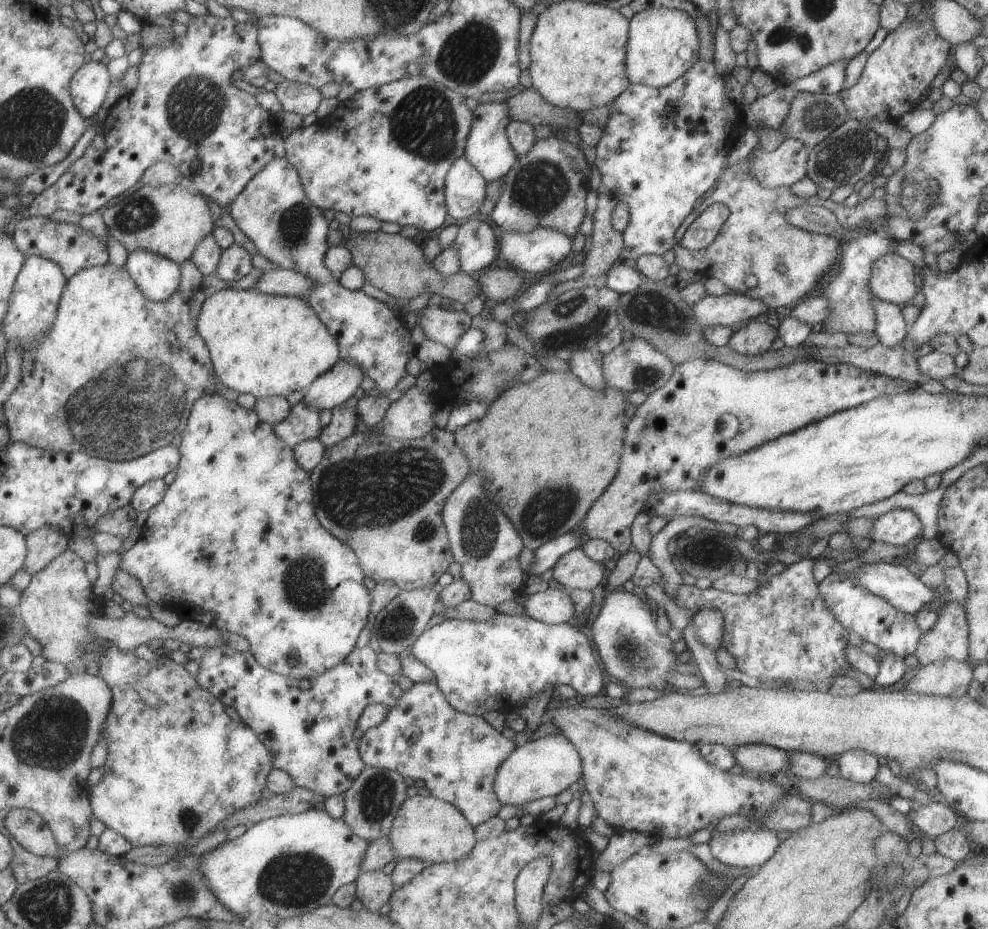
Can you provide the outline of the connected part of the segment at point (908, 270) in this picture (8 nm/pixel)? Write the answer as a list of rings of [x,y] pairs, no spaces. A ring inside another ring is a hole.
[[[894,252],[881,255],[871,264],[869,289],[883,302],[900,307],[910,303],[918,291],[913,266]]]

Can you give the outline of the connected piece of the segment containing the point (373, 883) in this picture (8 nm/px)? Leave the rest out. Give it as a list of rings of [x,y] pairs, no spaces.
[[[381,869],[360,873],[356,882],[359,902],[370,912],[377,912],[395,890],[390,876],[383,874]]]

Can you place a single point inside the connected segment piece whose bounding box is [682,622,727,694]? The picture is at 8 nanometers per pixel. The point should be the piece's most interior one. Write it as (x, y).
(712, 674)

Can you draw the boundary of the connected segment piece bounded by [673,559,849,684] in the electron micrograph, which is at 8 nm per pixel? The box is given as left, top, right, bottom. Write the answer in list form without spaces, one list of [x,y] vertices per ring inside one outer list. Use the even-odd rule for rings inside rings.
[[[802,559],[790,566],[786,566],[779,574],[769,576],[767,580],[761,580],[757,588],[753,588],[749,594],[729,594],[705,588],[700,590],[694,585],[677,588],[675,603],[679,608],[693,609],[694,612],[702,609],[714,609],[723,616],[723,647],[735,661],[736,669],[751,679],[783,680],[785,683],[798,680],[807,682],[821,682],[827,678],[834,679],[840,674],[845,674],[849,667],[843,648],[848,646],[848,632],[831,616],[831,612],[825,608],[819,592],[817,592],[812,577],[812,565],[815,559]]]

